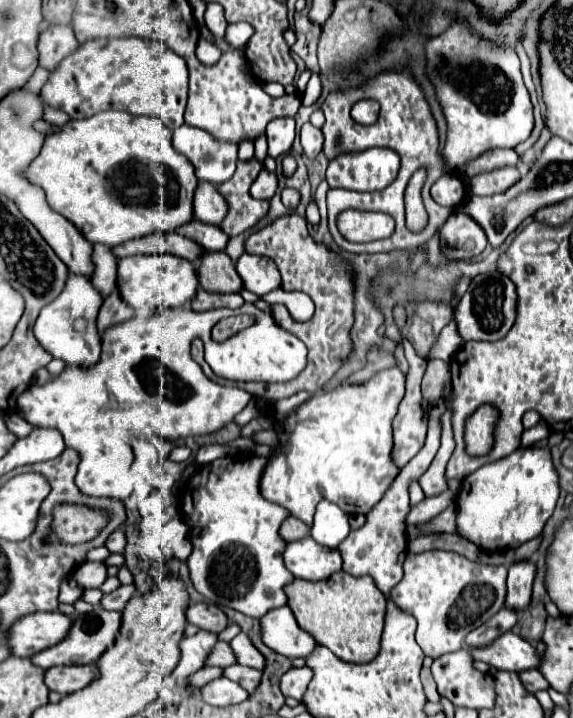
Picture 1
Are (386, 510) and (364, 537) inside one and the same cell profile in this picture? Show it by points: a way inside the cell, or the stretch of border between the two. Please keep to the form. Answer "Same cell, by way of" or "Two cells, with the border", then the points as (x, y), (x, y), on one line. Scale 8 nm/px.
Same cell, by way of (373, 522)

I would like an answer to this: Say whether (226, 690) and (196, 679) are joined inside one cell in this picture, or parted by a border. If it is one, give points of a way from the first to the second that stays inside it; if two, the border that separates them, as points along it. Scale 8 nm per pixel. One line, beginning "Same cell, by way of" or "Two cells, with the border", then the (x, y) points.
Two cells, with the border (200, 689), (203, 686), (205, 686), (205, 684), (211, 682), (211, 680), (216, 680), (217, 678), (220, 678), (222, 675)

